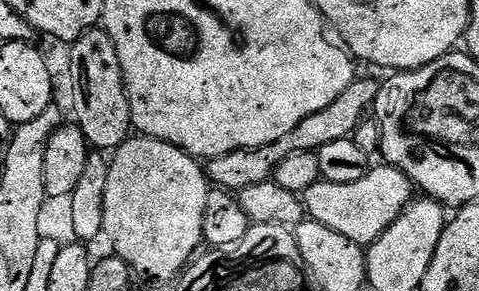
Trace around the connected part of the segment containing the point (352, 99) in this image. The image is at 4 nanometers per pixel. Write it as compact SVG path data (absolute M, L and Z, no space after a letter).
M359 77L335 102L328 104L328 108L324 108L324 112L316 112L316 116L296 124L296 128L292 128L292 132L288 132L288 136L267 146L228 152L219 158L209 159L209 181L217 189L229 192L252 188L252 184L264 184L271 181L274 173L278 171L278 166L284 164L284 160L288 160L288 156L300 152L317 152L320 148L324 148L324 144L333 144L335 140L351 137L354 131L362 125L367 115L371 113L378 95L378 88L377 81L373 82L370 78Z

